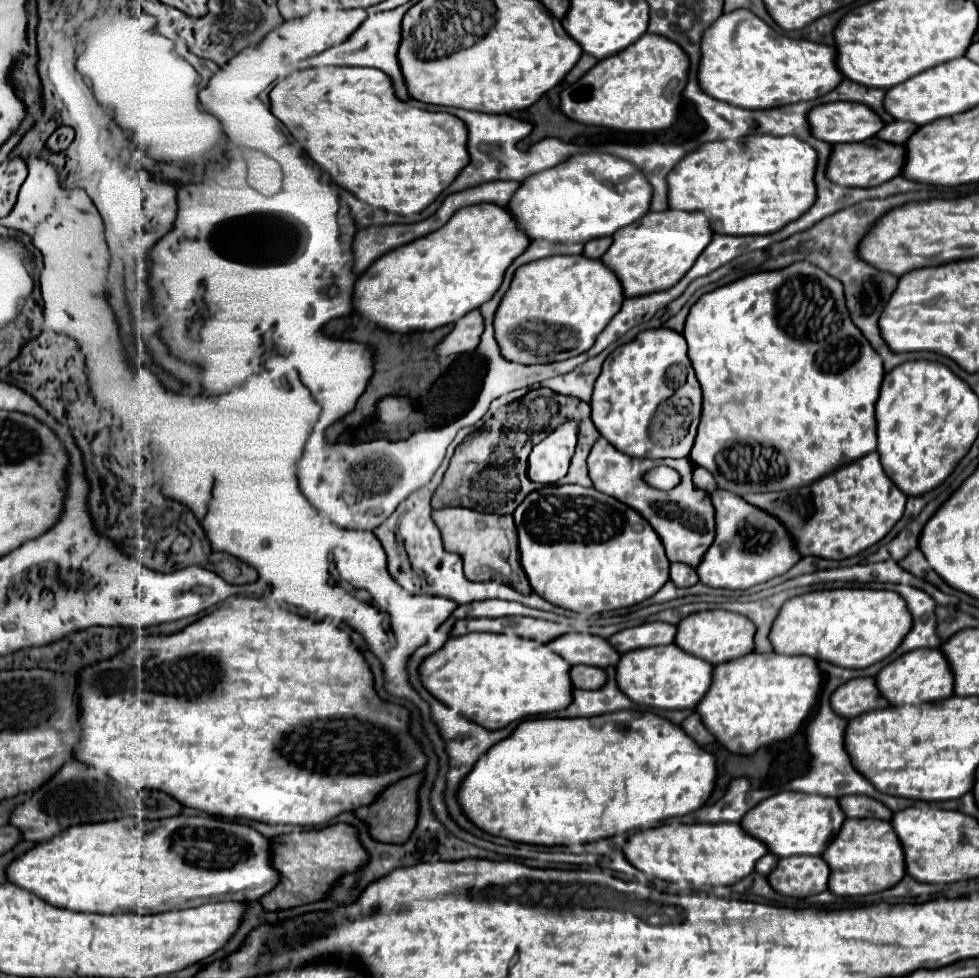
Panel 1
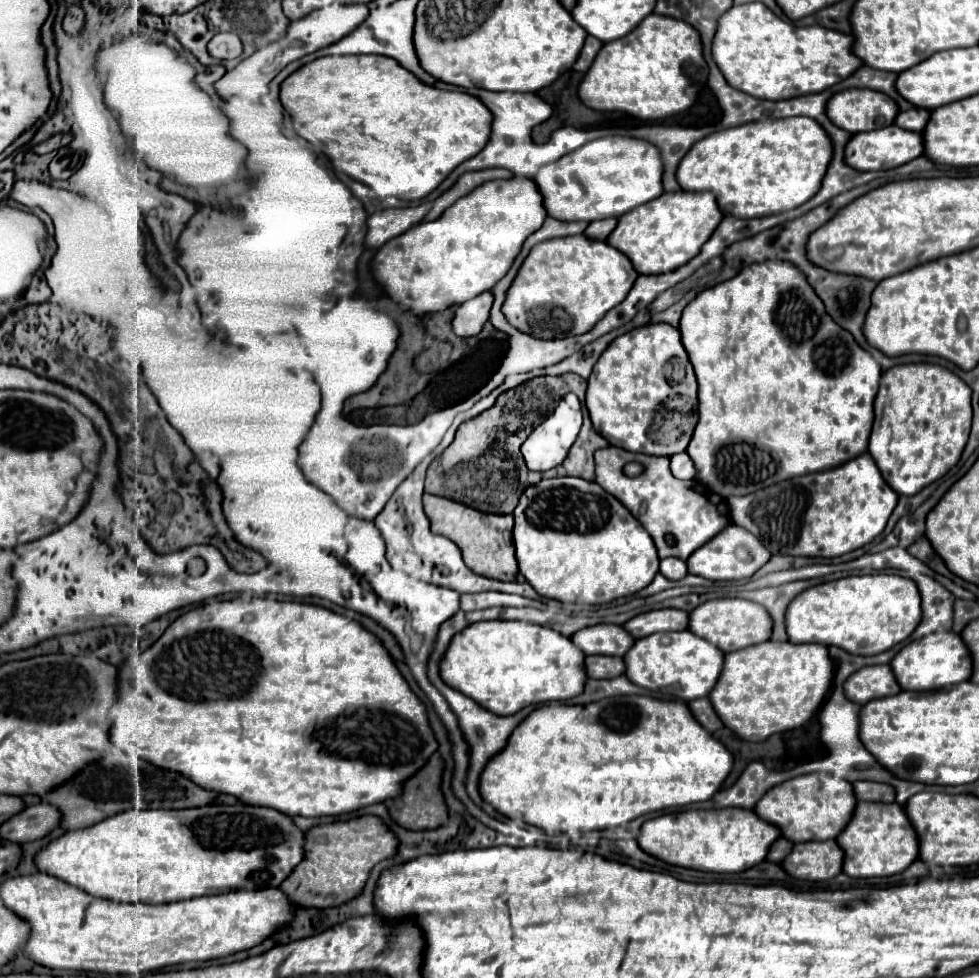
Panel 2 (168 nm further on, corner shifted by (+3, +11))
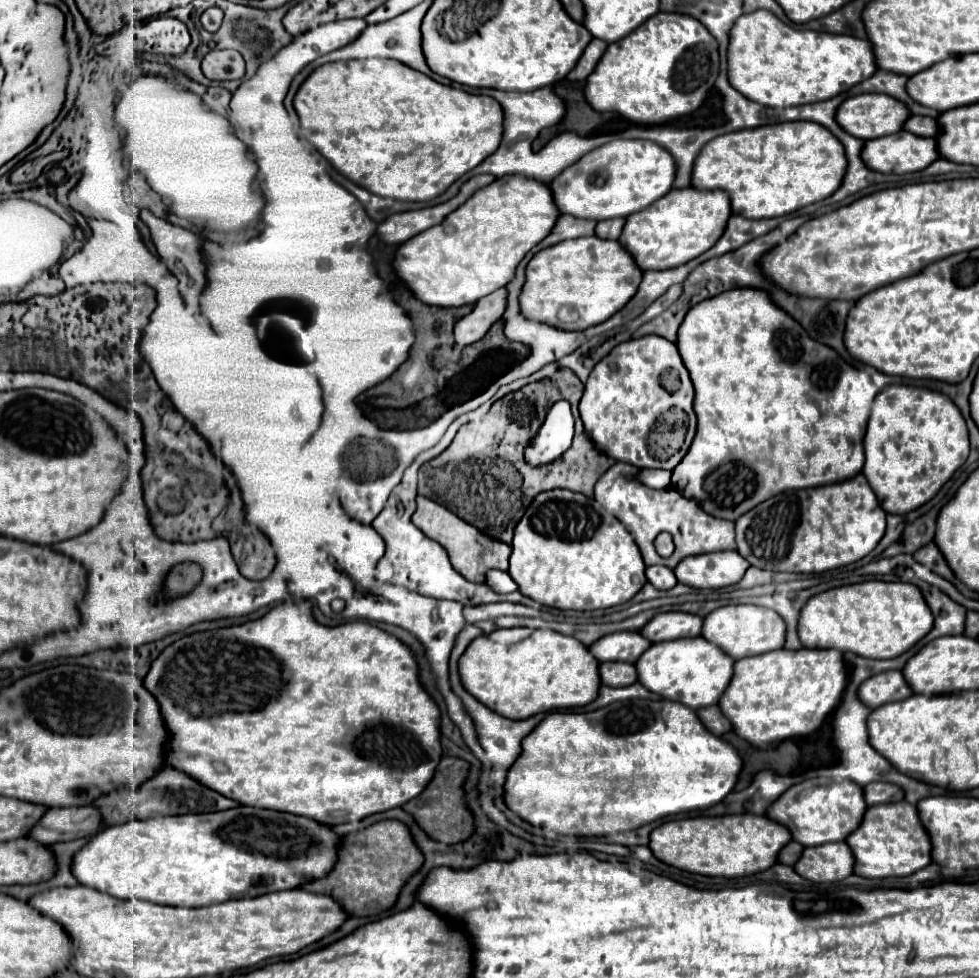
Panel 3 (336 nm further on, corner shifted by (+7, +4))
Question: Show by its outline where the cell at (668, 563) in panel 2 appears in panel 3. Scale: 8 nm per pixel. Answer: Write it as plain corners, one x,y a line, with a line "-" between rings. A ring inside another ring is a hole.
653,565
653,567
647,567
647,581
651,585
655,585
657,589
673,589
677,585
677,577
673,573
673,569
665,567
665,565

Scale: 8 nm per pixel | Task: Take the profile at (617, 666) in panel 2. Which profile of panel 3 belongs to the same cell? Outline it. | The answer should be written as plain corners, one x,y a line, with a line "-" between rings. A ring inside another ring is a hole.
601,663
599,675
601,675
601,683
609,687
631,685
637,681
637,671
635,665
631,663

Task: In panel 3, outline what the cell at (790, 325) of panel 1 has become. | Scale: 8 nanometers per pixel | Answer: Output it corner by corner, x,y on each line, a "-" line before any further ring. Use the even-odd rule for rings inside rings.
739,287
729,289
717,297
705,299
689,313
685,315
679,331
677,331
677,347
681,357
685,357
685,367
691,373
691,381
695,385
695,413
697,413
697,433
695,439
687,451
687,455
681,459
681,463
673,471
671,487
675,487
685,497
693,497
707,513
713,513
713,517
725,517
729,521
735,521
741,513
747,513
761,501
783,493
787,489
805,489
805,487
817,487
817,485
829,485
837,481
845,481
847,477
853,477
863,467
863,435
867,427
869,407
873,397
877,395
877,387
873,385
869,373
855,369
849,365
837,351
833,351
829,345
823,345
815,341
799,321
795,321
785,309
779,305
773,305
773,299
767,291
755,289
755,287

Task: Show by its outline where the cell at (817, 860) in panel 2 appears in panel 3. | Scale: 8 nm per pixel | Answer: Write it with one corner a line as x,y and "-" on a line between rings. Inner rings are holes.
825,843
819,847
807,847
793,869
815,883
841,881
853,873
855,857
847,843

